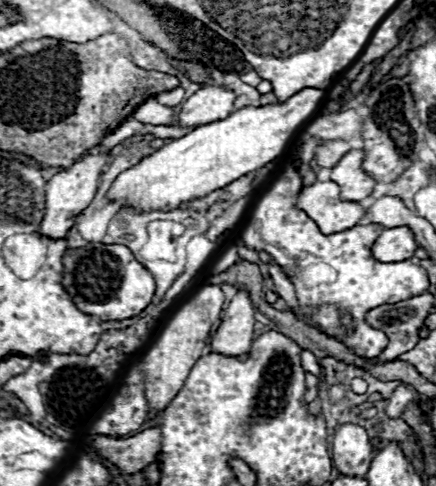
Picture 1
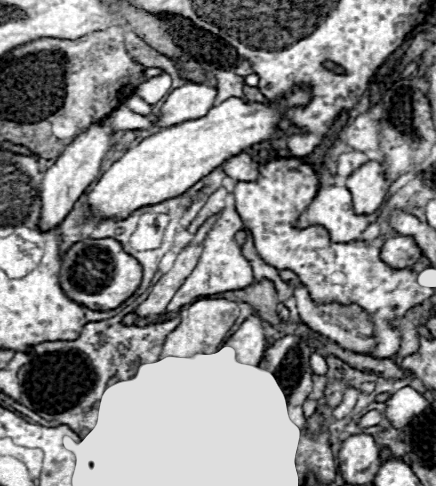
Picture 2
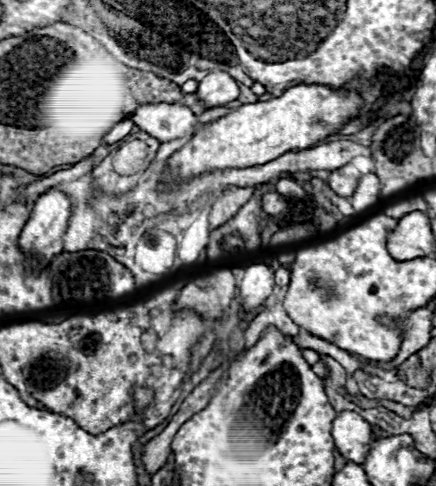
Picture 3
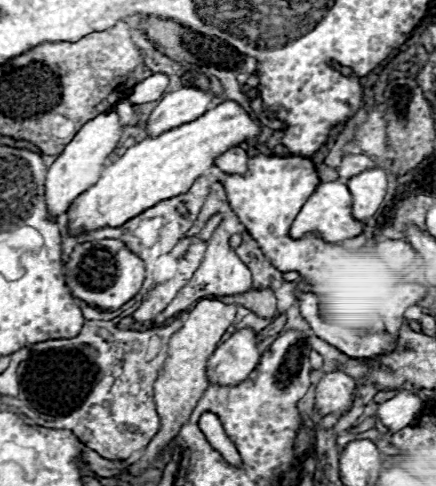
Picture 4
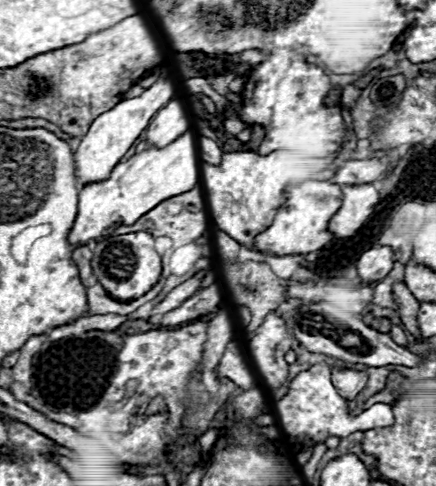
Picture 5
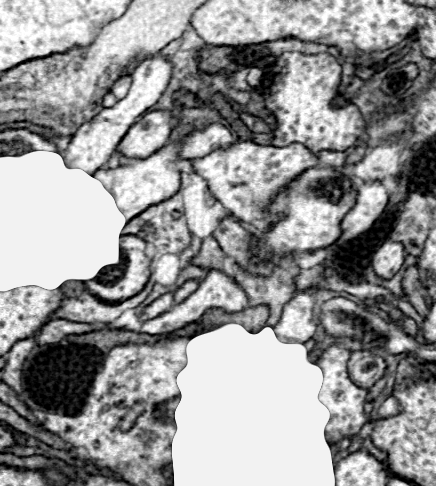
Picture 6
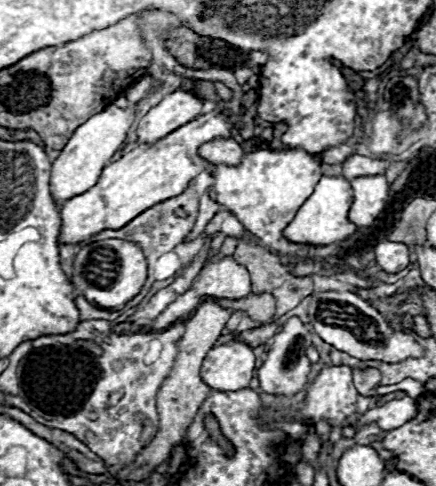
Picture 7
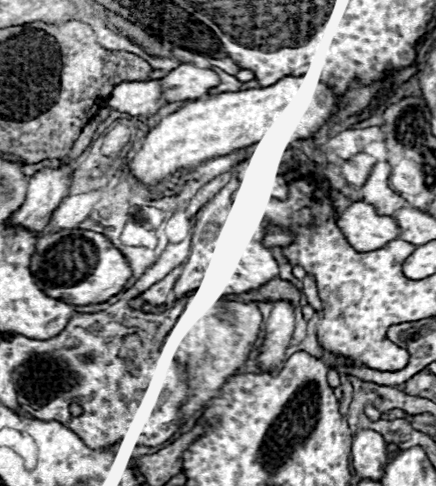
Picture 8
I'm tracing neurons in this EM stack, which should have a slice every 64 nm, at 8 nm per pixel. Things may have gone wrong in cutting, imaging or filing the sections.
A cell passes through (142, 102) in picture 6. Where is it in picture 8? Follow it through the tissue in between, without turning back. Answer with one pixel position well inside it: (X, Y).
(46, 190)

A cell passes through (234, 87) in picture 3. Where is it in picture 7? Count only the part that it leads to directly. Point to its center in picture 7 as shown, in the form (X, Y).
(181, 106)

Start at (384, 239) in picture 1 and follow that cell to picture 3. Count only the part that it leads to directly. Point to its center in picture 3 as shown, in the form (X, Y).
(415, 238)

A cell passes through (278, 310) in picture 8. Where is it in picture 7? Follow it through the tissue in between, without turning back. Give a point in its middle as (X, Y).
(231, 366)

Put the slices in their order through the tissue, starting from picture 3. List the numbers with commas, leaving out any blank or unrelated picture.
3, 8, 1, 2, 4, 7, 5, 6

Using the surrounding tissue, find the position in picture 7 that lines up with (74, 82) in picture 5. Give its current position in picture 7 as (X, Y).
(60, 88)

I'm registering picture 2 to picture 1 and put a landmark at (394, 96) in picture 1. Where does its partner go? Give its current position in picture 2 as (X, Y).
(404, 103)

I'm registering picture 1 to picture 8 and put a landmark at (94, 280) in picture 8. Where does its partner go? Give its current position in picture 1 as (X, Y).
(119, 294)

